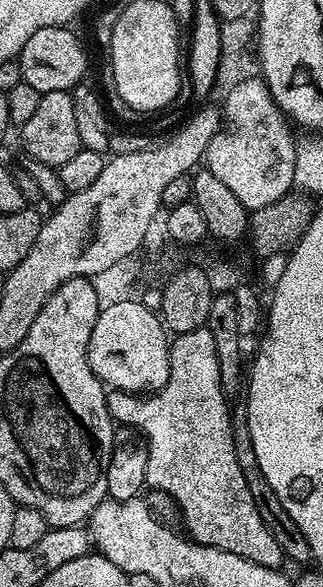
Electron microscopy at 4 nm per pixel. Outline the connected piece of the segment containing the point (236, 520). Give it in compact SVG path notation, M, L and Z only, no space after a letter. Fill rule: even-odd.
M207 327L186 331L171 338L168 346L168 381L157 392L137 395L114 389L107 394L107 398L108 413L113 422L120 424L121 421L124 425L133 425L144 432L144 437L148 440L146 482L151 488L153 485L176 497L176 505L184 516L184 525L188 528L186 533L191 540L198 545L213 545L242 555L242 559L250 559L262 567L280 569L285 564L282 547L278 547L278 539L274 539L262 515L258 515L258 507L250 495L246 475L242 475L242 467L238 467L230 401L224 395L224 388L220 386L218 347L214 347L214 335L210 335Z

